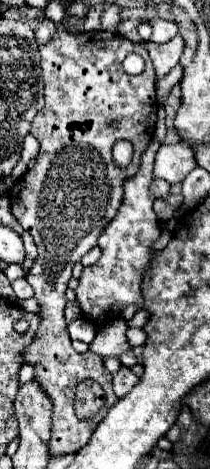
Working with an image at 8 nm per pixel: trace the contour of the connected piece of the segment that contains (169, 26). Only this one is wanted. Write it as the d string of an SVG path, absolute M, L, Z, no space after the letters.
M156 17L156 19L148 21L148 23L152 25L150 41L154 41L154 43L166 43L178 33L178 25L174 21L164 21L164 19Z

